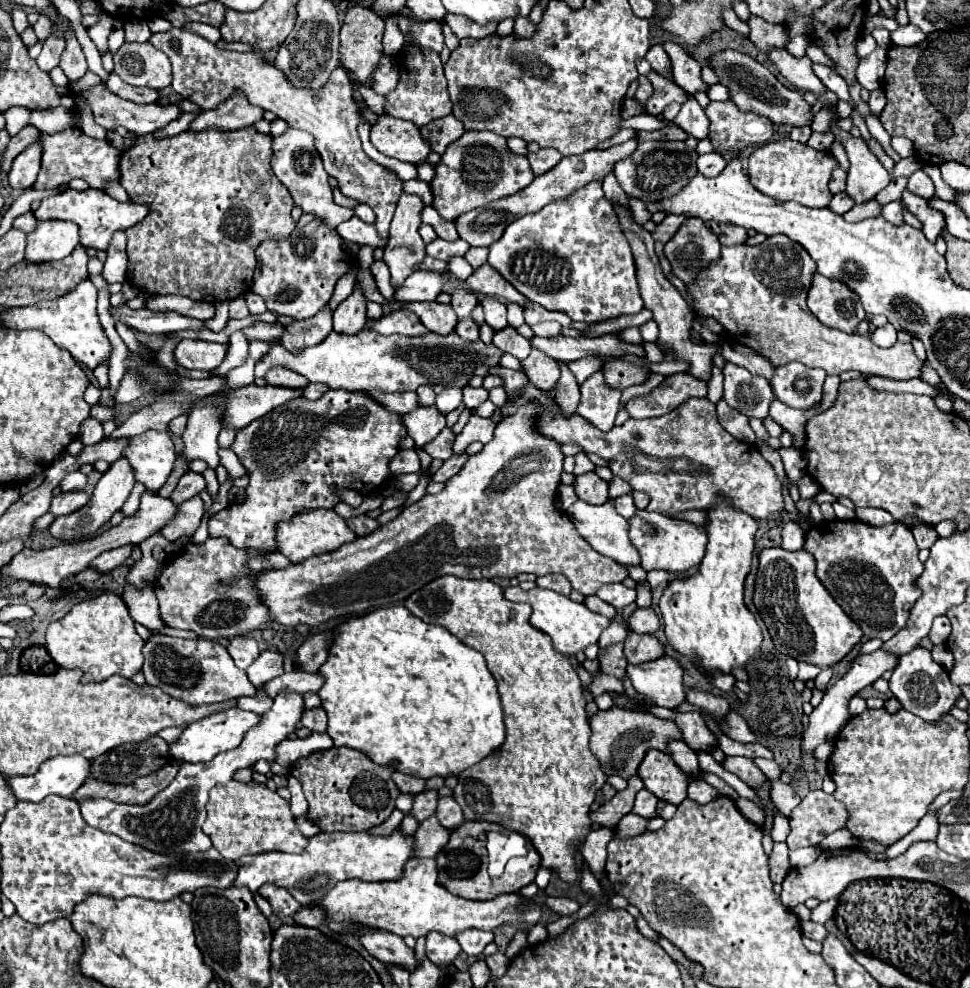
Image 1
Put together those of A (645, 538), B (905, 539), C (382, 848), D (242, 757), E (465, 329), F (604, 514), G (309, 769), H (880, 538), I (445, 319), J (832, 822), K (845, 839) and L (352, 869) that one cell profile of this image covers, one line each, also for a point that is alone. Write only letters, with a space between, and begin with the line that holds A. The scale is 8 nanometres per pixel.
A
B H
C L
D
E
F
G
I
J
K

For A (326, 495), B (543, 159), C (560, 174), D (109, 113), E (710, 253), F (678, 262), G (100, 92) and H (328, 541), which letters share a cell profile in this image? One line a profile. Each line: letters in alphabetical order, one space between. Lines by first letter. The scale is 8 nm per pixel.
A
B
C
D G
E F
H

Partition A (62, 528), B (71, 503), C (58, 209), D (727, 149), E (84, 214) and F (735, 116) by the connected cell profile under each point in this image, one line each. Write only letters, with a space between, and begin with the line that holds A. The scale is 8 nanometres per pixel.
A
B
C E
D F

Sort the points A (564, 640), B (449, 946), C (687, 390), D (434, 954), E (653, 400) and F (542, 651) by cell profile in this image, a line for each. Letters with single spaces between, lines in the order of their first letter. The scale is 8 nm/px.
A
B D
C E
F

